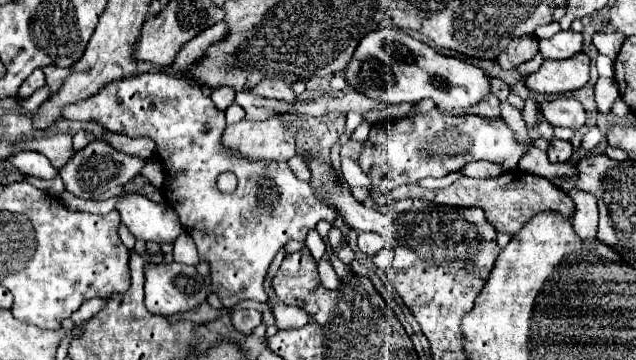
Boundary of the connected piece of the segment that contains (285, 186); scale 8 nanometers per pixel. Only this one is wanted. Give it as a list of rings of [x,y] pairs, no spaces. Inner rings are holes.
[[[141,74],[127,80],[113,82],[101,90],[101,94],[91,96],[89,100],[71,104],[65,108],[67,120],[95,120],[105,130],[113,134],[123,134],[129,138],[147,136],[157,144],[157,158],[165,170],[165,188],[167,202],[177,212],[183,228],[193,236],[199,258],[205,260],[211,268],[213,292],[221,298],[223,308],[233,308],[241,300],[257,300],[263,302],[263,278],[267,274],[269,264],[273,262],[277,250],[285,246],[289,240],[303,242],[307,232],[317,226],[319,220],[333,222],[337,214],[313,194],[311,182],[299,180],[287,162],[273,160],[257,160],[249,162],[237,154],[231,154],[221,146],[221,136],[225,130],[225,112],[221,112],[207,92],[197,86],[187,84],[185,80],[177,80],[167,74]],[[223,172],[233,172],[239,180],[237,190],[231,194],[223,194],[217,190],[215,180]]]

